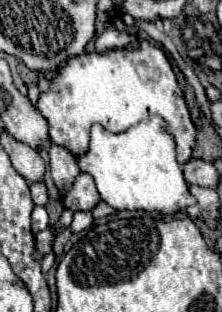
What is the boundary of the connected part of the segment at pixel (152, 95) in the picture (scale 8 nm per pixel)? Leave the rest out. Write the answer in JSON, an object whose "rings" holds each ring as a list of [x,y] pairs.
{"rings":[[[146,40],[136,48],[128,46],[70,58],[54,74],[48,90],[40,94],[36,108],[50,124],[52,144],[66,146],[74,156],[86,154],[92,124],[102,124],[108,132],[118,134],[154,114],[166,120],[168,130],[176,140],[180,164],[186,164],[192,158],[192,148],[196,144],[196,126],[192,124],[174,70],[164,50]]]}

